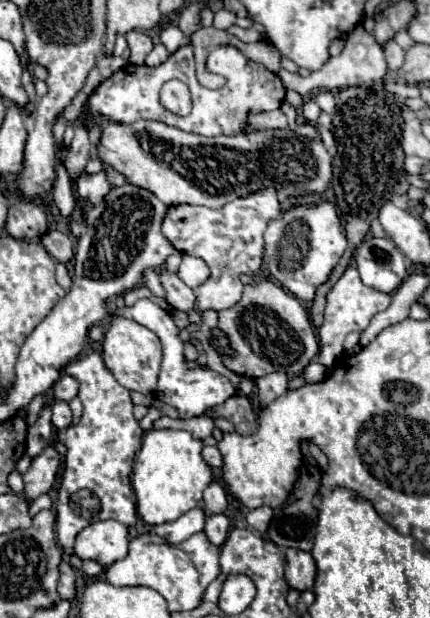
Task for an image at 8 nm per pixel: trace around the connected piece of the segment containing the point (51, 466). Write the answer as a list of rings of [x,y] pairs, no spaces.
[[[46,447],[38,457],[34,457],[30,469],[22,475],[28,487],[28,493],[24,489],[24,497],[28,495],[28,501],[32,501],[38,495],[48,493],[50,487],[54,485],[58,467],[60,467],[60,455],[56,453],[54,447]]]

